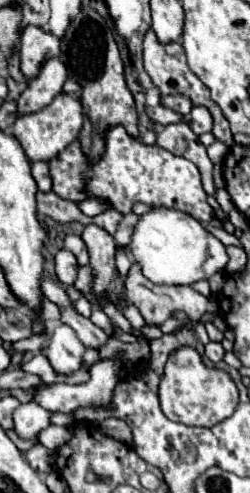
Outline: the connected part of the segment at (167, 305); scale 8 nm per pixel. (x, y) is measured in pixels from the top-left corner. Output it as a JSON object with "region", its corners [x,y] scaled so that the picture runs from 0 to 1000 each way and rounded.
{"region":[[[528,540],[504,560],[504,596],[520,596],[520,613],[560,629],[584,657],[648,661],[672,641],[704,633],[744,637],[744,609],[776,588],[760,580],[616,580],[552,540]]]}

